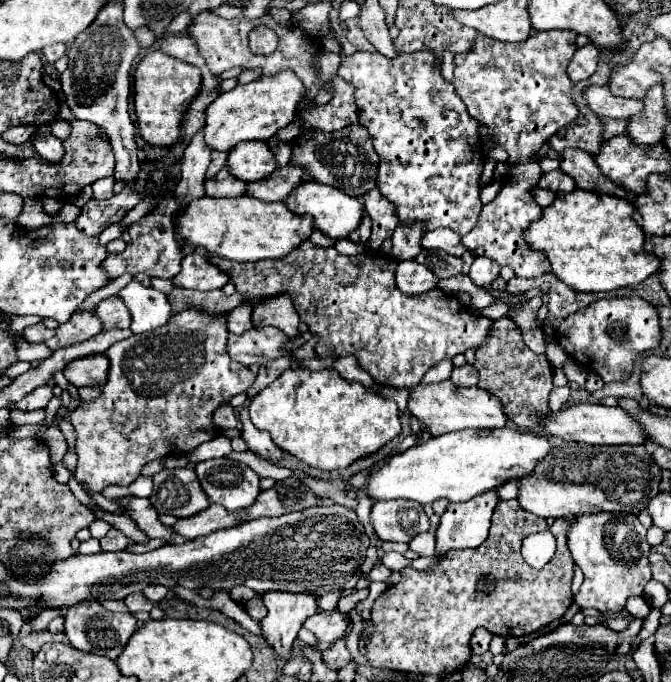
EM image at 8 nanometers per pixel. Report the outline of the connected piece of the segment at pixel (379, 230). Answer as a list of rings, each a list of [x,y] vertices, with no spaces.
[[[376,188],[364,194],[364,210],[372,218],[372,236],[368,240],[368,246],[372,250],[378,250],[382,240],[390,238],[394,228],[398,226],[396,214],[392,214],[392,204]]]

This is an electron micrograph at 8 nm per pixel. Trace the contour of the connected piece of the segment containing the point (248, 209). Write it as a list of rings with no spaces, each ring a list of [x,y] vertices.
[[[200,198],[178,216],[176,232],[194,248],[216,252],[234,262],[282,260],[296,250],[314,232],[314,222],[308,216],[292,214],[284,202],[260,202],[256,198]]]

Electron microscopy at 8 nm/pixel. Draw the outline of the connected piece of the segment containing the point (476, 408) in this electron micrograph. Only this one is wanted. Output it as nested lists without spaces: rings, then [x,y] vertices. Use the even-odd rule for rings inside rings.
[[[450,380],[432,382],[432,384],[420,382],[418,386],[412,386],[408,394],[408,412],[416,416],[432,436],[442,436],[464,428],[474,428],[474,430],[502,428],[508,422],[500,402],[496,402],[496,398],[492,398],[488,392],[484,392],[478,386],[470,386],[470,388],[454,386]]]

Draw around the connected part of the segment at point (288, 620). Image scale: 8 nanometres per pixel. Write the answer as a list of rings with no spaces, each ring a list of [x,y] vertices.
[[[268,592],[262,598],[268,608],[266,618],[260,622],[262,636],[268,648],[274,650],[276,660],[288,660],[304,620],[316,614],[316,596]]]

